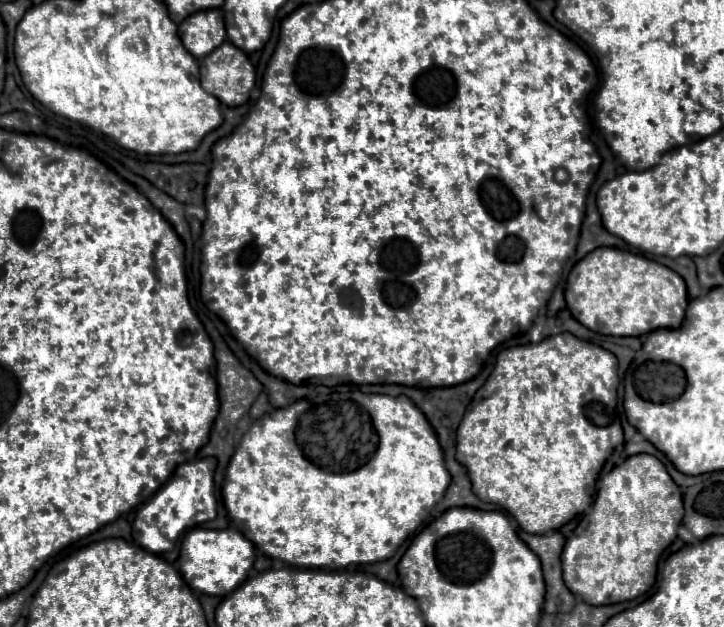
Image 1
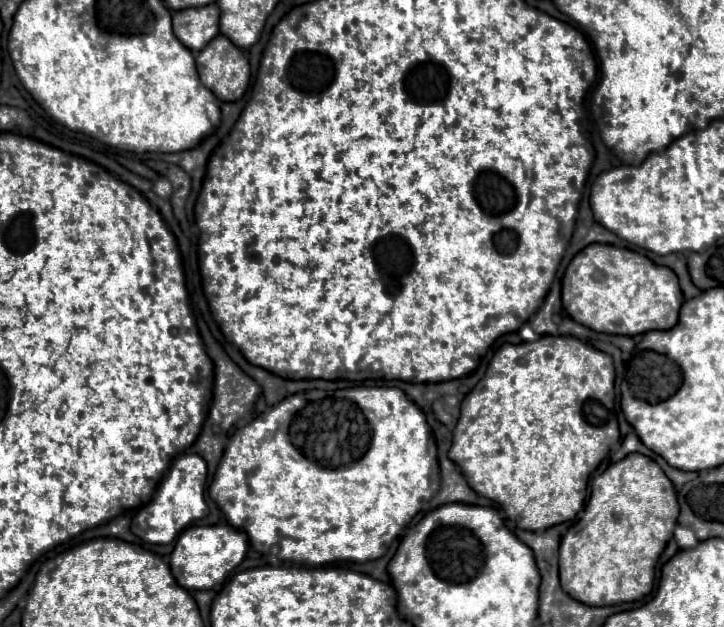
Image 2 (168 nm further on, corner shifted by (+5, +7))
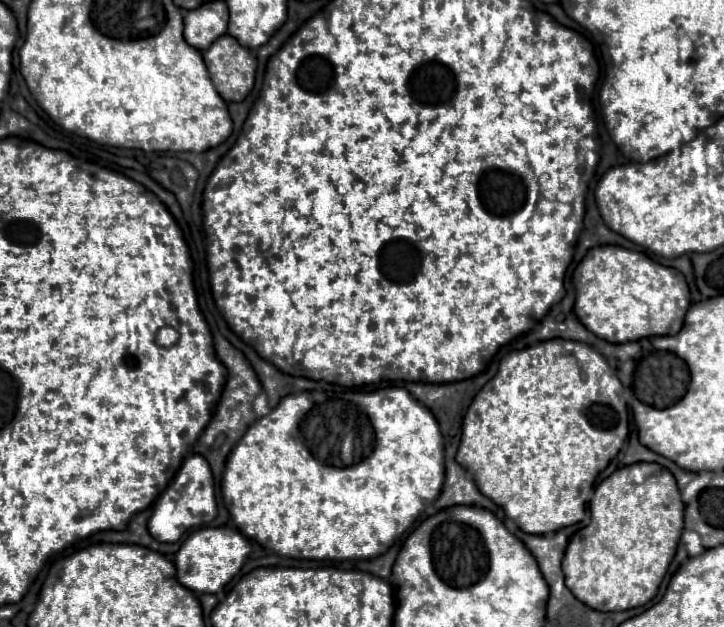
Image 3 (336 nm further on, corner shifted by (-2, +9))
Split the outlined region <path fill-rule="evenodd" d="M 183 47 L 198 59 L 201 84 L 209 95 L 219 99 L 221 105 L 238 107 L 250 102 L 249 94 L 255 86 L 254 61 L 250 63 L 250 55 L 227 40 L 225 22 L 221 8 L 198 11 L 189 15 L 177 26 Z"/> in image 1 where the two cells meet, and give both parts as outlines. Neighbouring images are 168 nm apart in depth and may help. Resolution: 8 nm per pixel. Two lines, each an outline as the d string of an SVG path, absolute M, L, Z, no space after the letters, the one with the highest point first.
M221 8L198 11L177 26L183 47L195 58L203 58L227 40Z
M225 40L215 51L198 59L202 87L209 95L219 99L221 105L227 107L243 106L250 102L249 94L255 86L256 75L255 63L250 63L248 59L251 59L250 55L233 45L230 40Z

